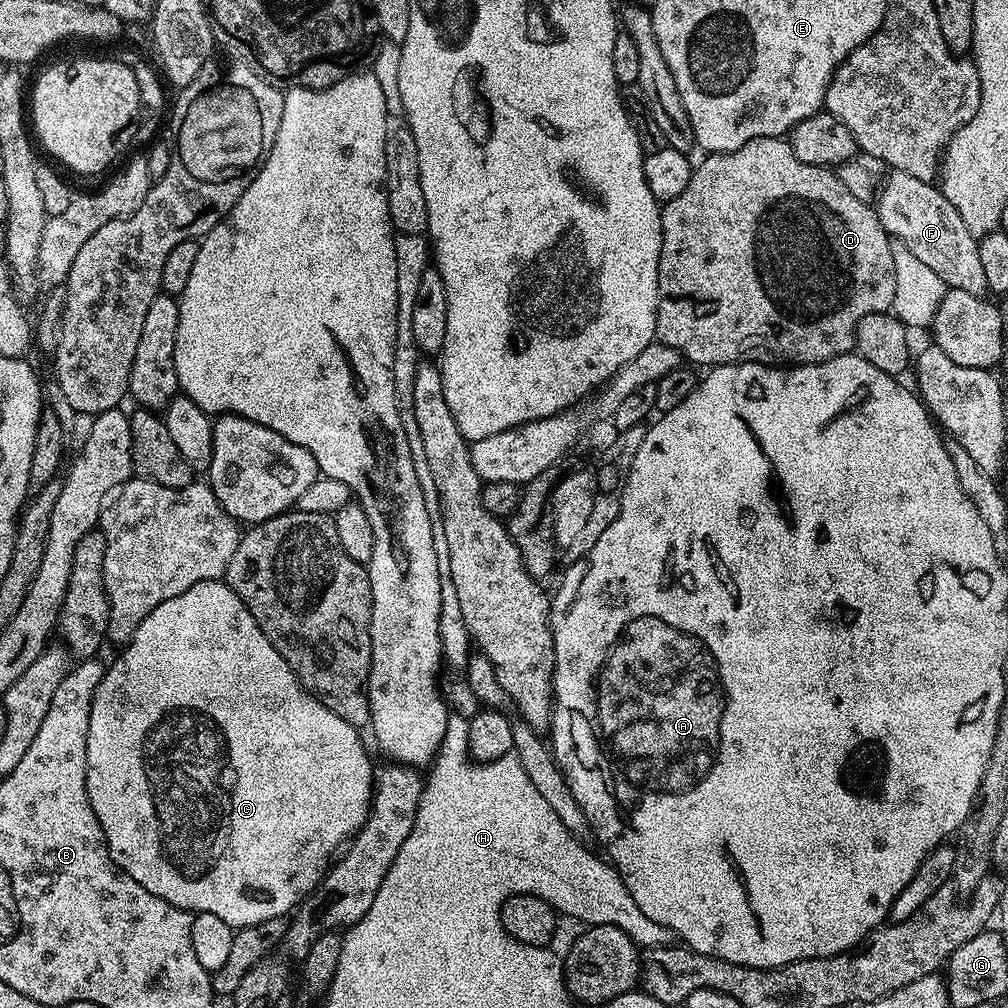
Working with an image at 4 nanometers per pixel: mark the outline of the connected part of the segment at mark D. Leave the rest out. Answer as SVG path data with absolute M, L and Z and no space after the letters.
M779 136L754 138L750 142L746 142L746 146L738 146L738 150L713 152L705 155L703 158L705 160L702 161L701 164L697 163L695 167L693 167L692 177L690 178L690 183L686 185L686 190L682 190L682 194L678 194L678 198L667 201L660 210L660 221L662 222L662 254L658 258L658 290L660 291L660 301L656 307L656 340L680 353L681 357L692 366L697 366L696 364L708 364L704 366L715 366L718 364L795 366L798 364L821 364L830 358L849 355L856 346L858 322L862 322L862 318L866 318L866 314L889 311L894 302L896 275L894 274L893 255L891 253L892 240L886 229L882 226L882 222L876 217L875 207L867 200L854 198L854 194L850 194L850 190L846 190L846 186L842 186L839 175L837 175L831 167L819 168L818 166L810 166L806 162L801 162L801 160L794 155L794 150L788 145L787 139Z

